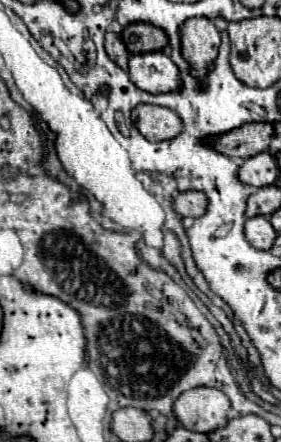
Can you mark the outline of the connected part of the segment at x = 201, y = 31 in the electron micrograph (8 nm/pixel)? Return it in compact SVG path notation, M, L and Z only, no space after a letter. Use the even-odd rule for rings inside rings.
M188 18L184 26L180 26L180 46L192 76L202 80L218 56L220 30L208 18Z

